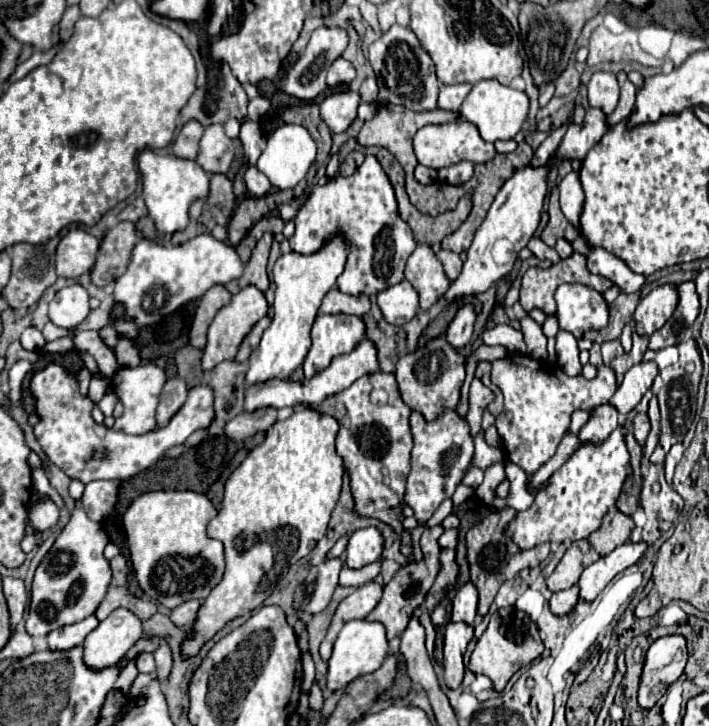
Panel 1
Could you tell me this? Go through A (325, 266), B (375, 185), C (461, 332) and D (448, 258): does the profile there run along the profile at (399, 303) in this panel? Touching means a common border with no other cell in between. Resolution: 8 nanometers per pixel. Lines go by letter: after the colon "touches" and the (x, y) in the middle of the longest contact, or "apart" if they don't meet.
A: apart
B: touches (390, 286)
C: apart
D: apart

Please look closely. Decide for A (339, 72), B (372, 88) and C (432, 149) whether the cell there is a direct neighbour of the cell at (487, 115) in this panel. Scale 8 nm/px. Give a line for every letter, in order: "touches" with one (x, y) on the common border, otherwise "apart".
A: apart
B: apart
C: touches (476, 129)

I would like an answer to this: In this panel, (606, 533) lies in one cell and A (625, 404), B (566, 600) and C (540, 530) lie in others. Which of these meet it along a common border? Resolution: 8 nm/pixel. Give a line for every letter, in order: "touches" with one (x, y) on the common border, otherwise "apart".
A: apart
B: apart
C: touches (600, 522)

